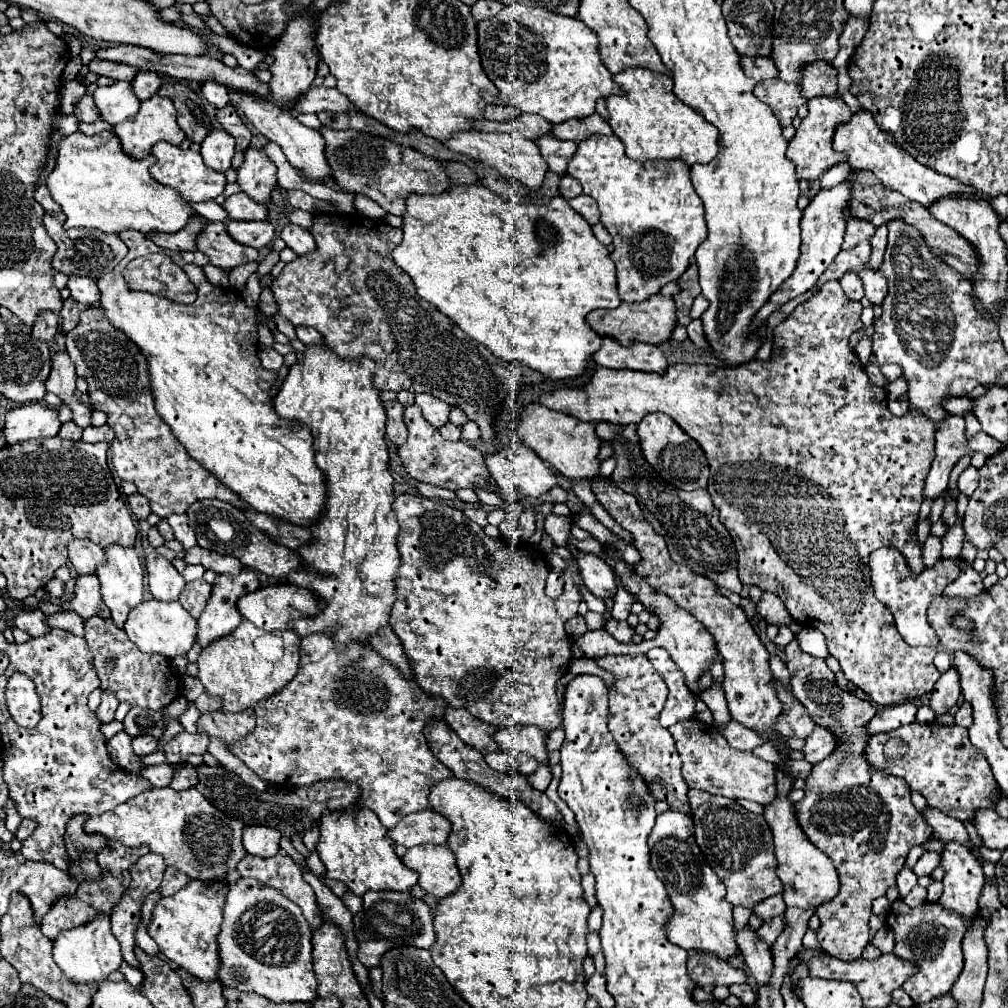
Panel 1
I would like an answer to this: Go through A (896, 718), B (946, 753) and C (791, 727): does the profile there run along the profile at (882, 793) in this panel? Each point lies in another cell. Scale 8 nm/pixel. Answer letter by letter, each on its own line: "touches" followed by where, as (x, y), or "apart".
A: touches (867, 722)
B: touches (882, 770)
C: touches (804, 707)

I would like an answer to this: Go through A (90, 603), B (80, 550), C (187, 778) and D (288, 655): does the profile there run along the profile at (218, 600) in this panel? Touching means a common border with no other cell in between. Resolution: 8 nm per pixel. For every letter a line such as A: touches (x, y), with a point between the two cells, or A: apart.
A: apart
B: apart
C: apart
D: touches (224, 636)

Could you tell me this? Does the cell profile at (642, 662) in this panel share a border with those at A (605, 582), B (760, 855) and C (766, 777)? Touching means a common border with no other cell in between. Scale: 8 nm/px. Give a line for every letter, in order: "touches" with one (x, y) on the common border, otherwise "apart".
A: apart
B: touches (688, 800)
C: touches (679, 757)

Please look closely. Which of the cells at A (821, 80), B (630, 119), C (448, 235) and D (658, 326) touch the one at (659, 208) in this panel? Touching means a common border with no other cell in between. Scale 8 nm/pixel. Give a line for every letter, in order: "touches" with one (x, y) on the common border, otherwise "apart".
A: apart
B: touches (647, 159)
C: touches (615, 276)
D: touches (639, 300)

